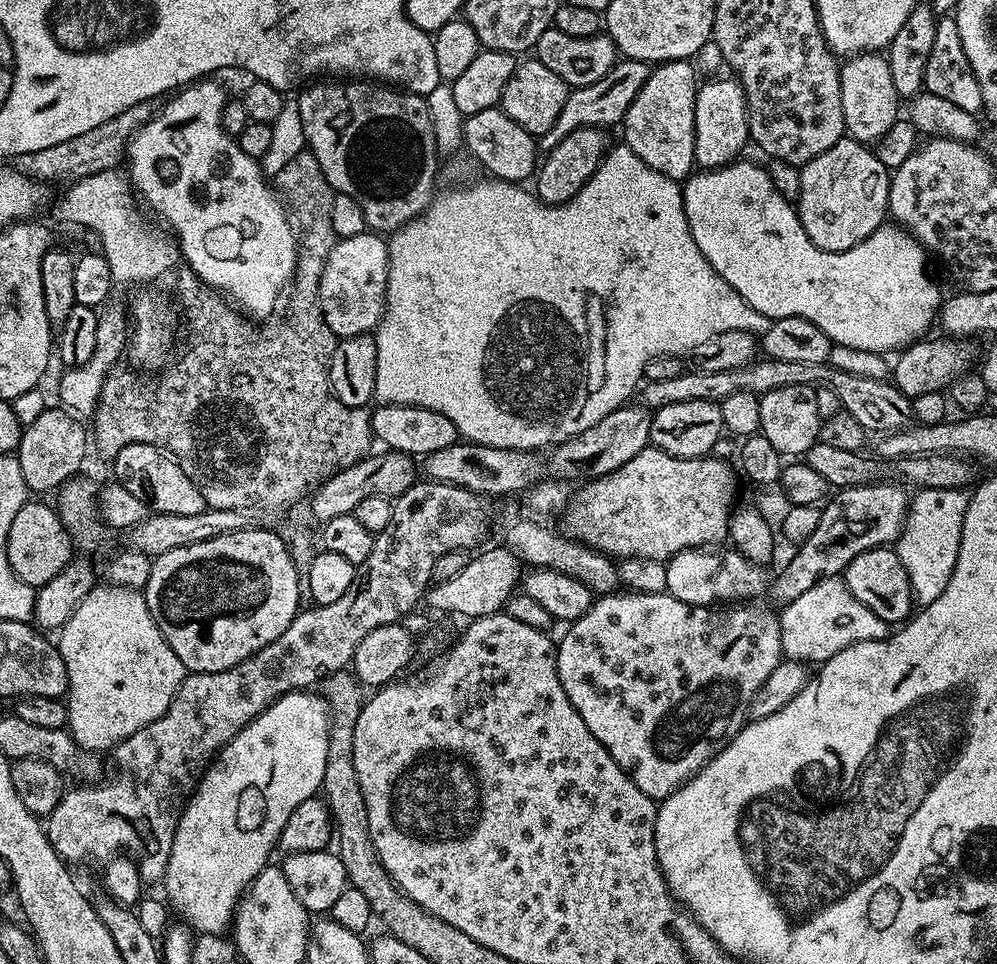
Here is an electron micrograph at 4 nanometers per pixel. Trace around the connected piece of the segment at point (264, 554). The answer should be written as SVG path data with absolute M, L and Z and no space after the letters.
M260 527L243 528L240 532L182 546L152 560L150 578L142 589L146 606L150 606L150 614L170 650L178 654L189 673L221 672L238 666L238 662L274 642L301 611L302 576L296 570L289 545L278 533Z

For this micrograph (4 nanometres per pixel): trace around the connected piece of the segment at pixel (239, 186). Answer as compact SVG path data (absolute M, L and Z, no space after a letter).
M201 78L177 91L171 98L165 99L159 105L158 111L152 119L144 123L132 136L128 143L126 153L126 175L134 189L135 195L140 196L169 224L171 235L174 237L182 257L183 263L197 276L203 284L220 293L225 297L235 311L243 314L249 321L260 322L264 320L276 308L276 299L280 291L289 287L290 281L296 274L296 235L292 232L292 222L282 203L281 197L274 191L273 185L269 183L264 175L261 161L250 158L250 154L242 154L239 143L233 137L226 134L226 130L220 125L220 115L226 103L224 88L215 84L215 79Z

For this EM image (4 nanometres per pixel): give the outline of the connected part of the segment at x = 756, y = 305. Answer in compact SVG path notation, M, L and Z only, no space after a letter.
M737 159L721 168L693 171L692 175L683 181L682 187L686 222L690 226L690 234L694 234L694 242L698 242L698 250L702 250L702 258L706 258L706 262L710 262L710 266L714 266L714 270L725 282L734 290L738 290L738 294L751 308L758 310L758 314L762 314L769 321L781 320L782 318L806 318L810 322L814 322L814 326L818 326L818 330L822 330L822 334L830 337L833 345L841 348L853 348L854 350L870 350L881 354L889 354L888 352L892 351L895 353L897 350L903 350L909 344L914 344L917 340L929 335L928 327L931 324L933 327L938 320L942 295L940 296L939 286L932 281L932 276L928 273L929 253L904 228L895 222L885 222L881 228L874 230L874 234L870 234L870 238L858 242L858 246L854 246L850 250L824 252L821 248L813 246L803 230L798 230L796 209L789 201L782 200L774 194L772 179L767 167L761 166L759 168L758 165L751 164L750 161L744 159Z

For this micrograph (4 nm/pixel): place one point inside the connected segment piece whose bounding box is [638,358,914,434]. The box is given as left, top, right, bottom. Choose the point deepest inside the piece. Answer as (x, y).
(877, 405)

